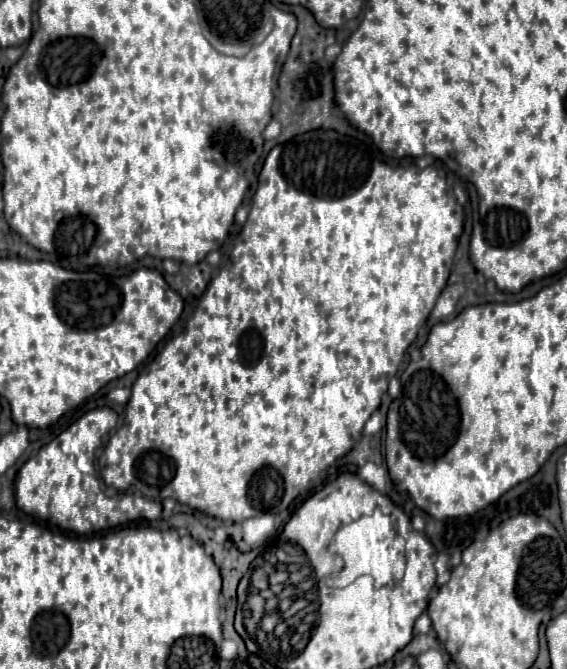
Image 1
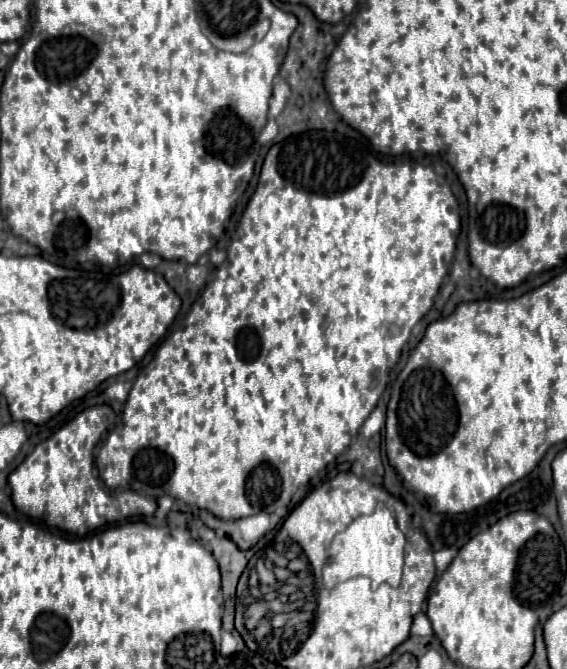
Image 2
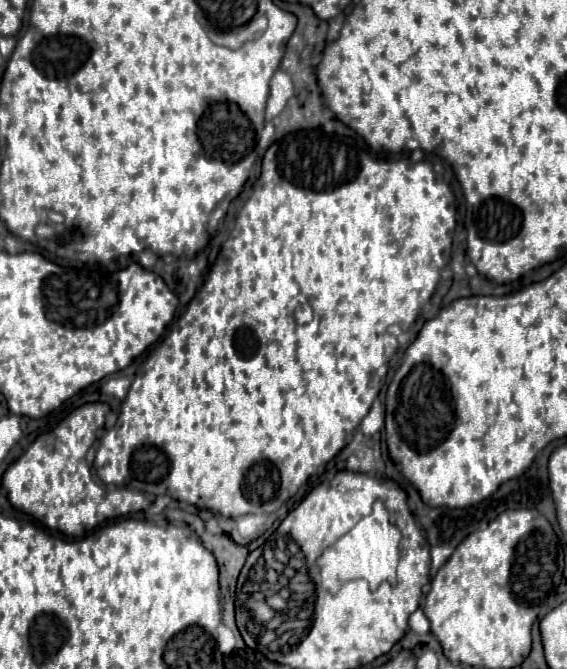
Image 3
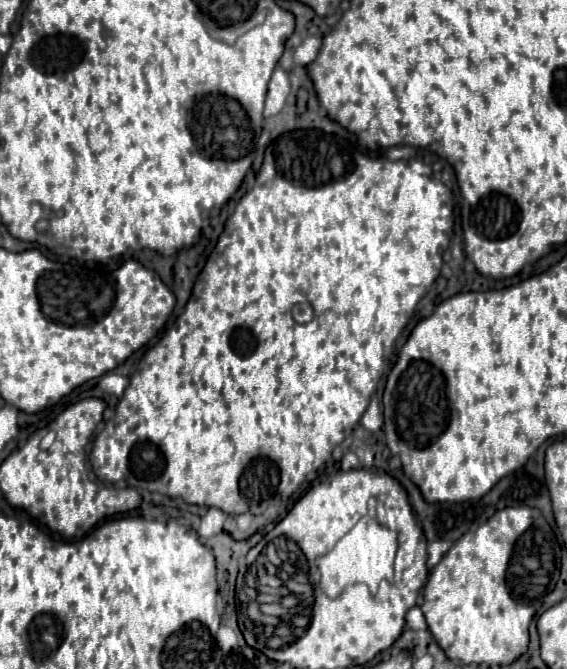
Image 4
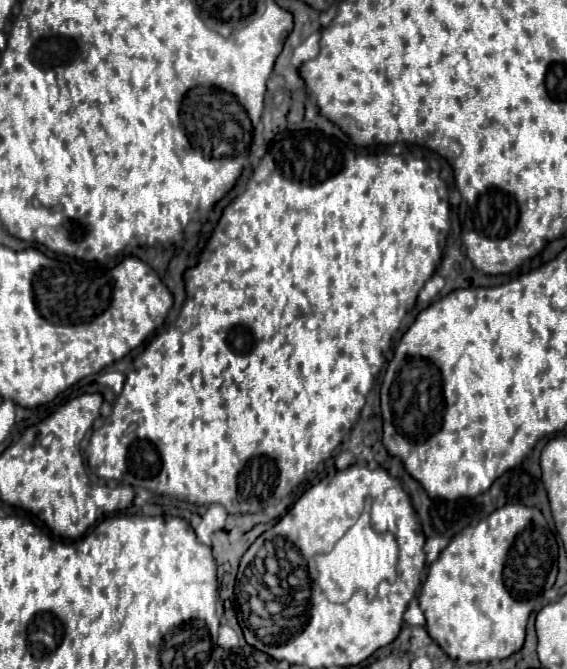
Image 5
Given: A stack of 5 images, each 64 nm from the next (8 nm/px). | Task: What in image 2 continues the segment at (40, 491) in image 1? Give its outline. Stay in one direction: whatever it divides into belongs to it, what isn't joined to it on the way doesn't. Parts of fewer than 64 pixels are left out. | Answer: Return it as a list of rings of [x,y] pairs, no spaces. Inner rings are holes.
[[[94,406],[80,412],[54,436],[38,444],[8,476],[14,506],[36,521],[44,520],[50,526],[78,536],[88,536],[107,524],[114,525],[132,516],[152,516],[158,508],[156,500],[142,498],[146,495],[131,489],[115,490],[108,496],[92,472],[94,446],[100,442],[102,430],[108,430],[114,420],[116,416],[110,406]]]

